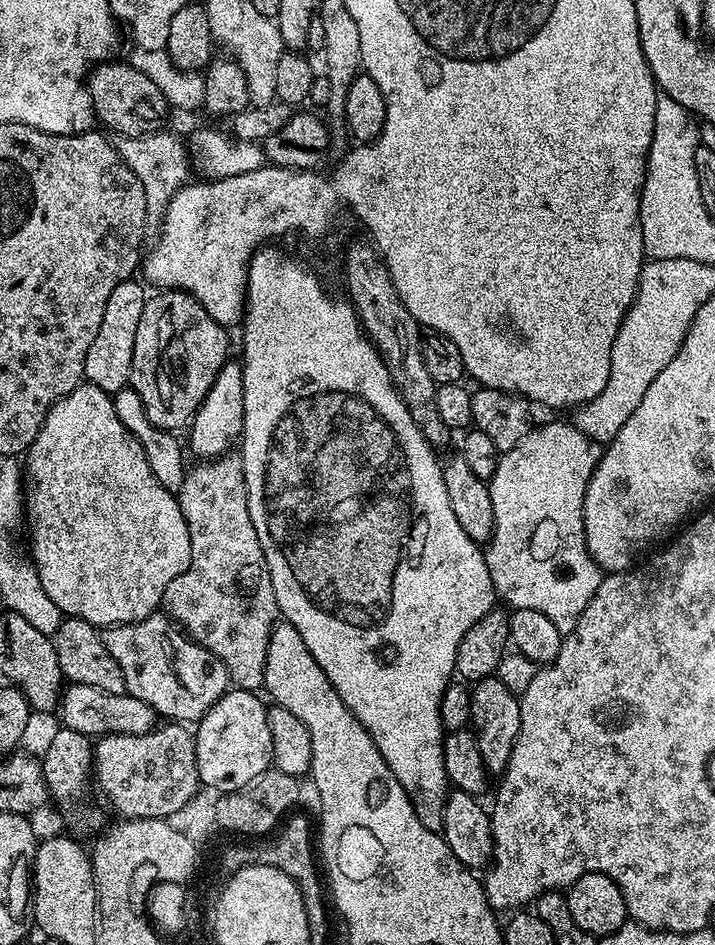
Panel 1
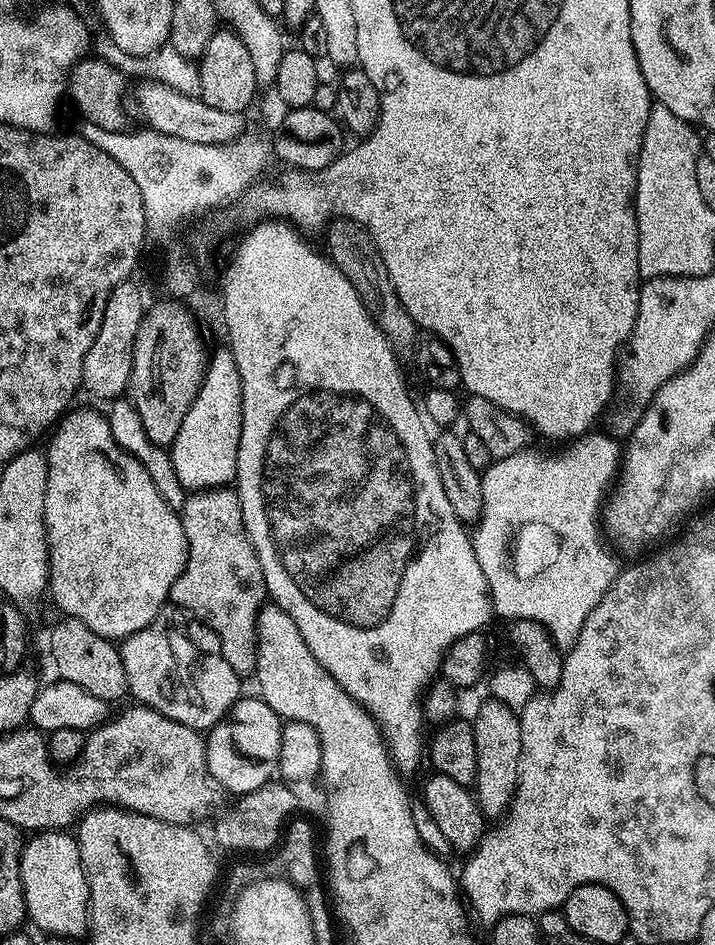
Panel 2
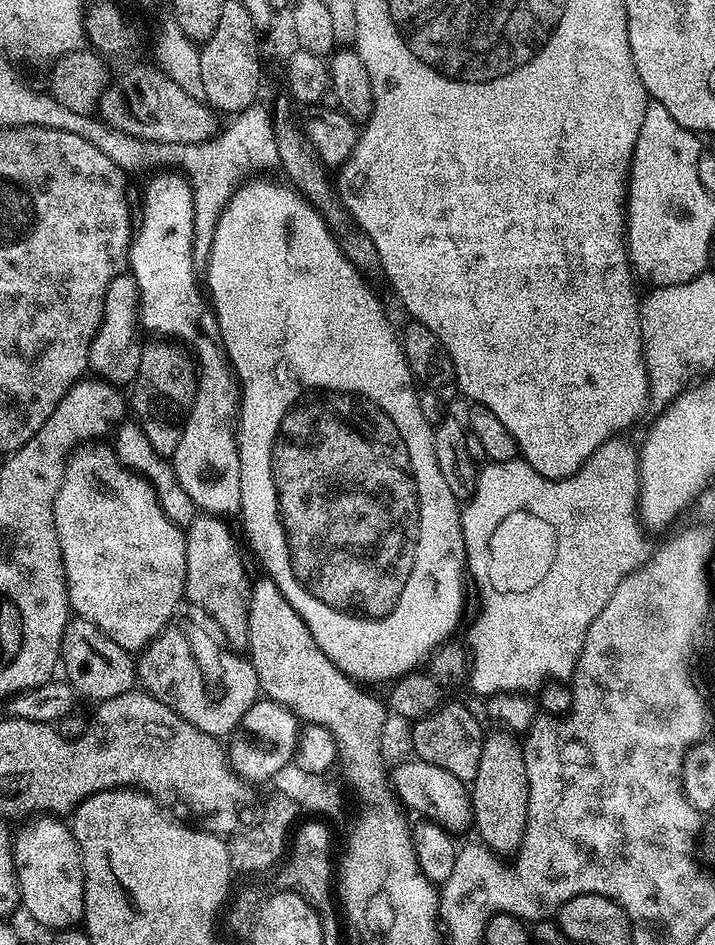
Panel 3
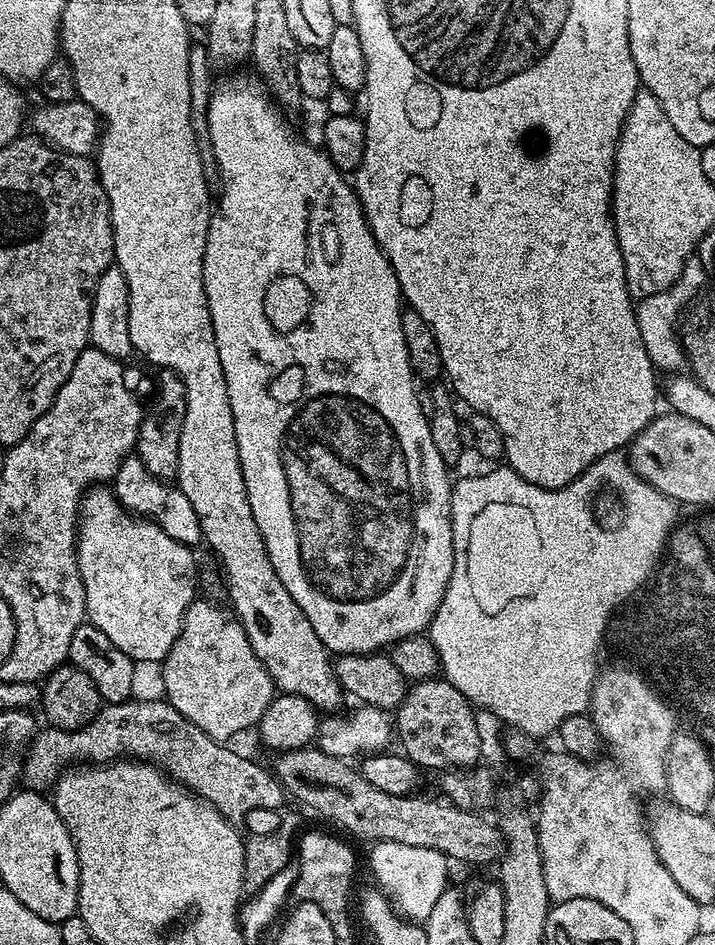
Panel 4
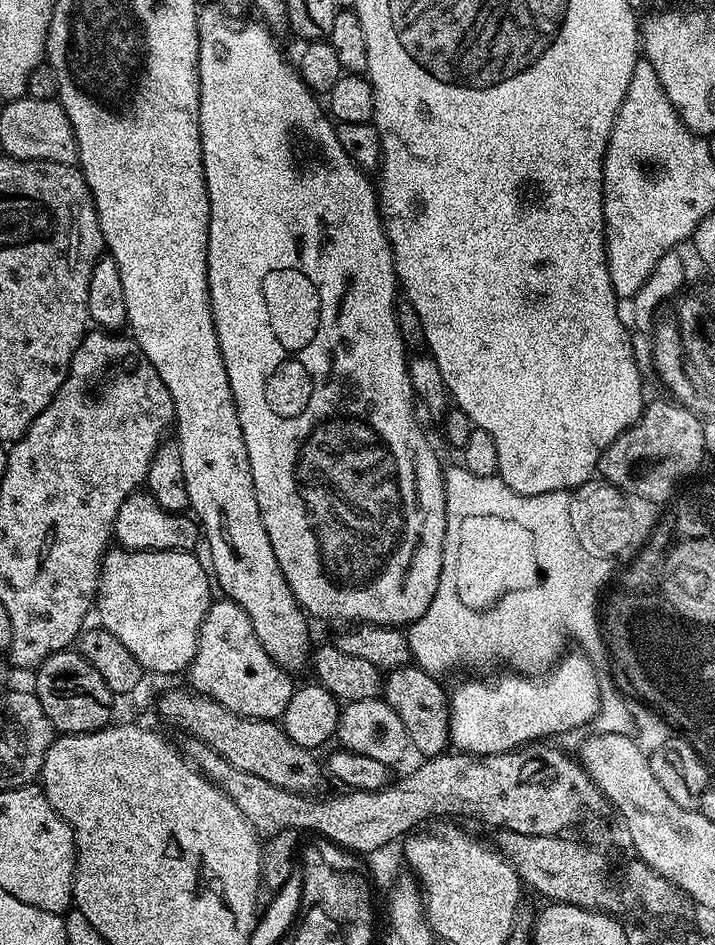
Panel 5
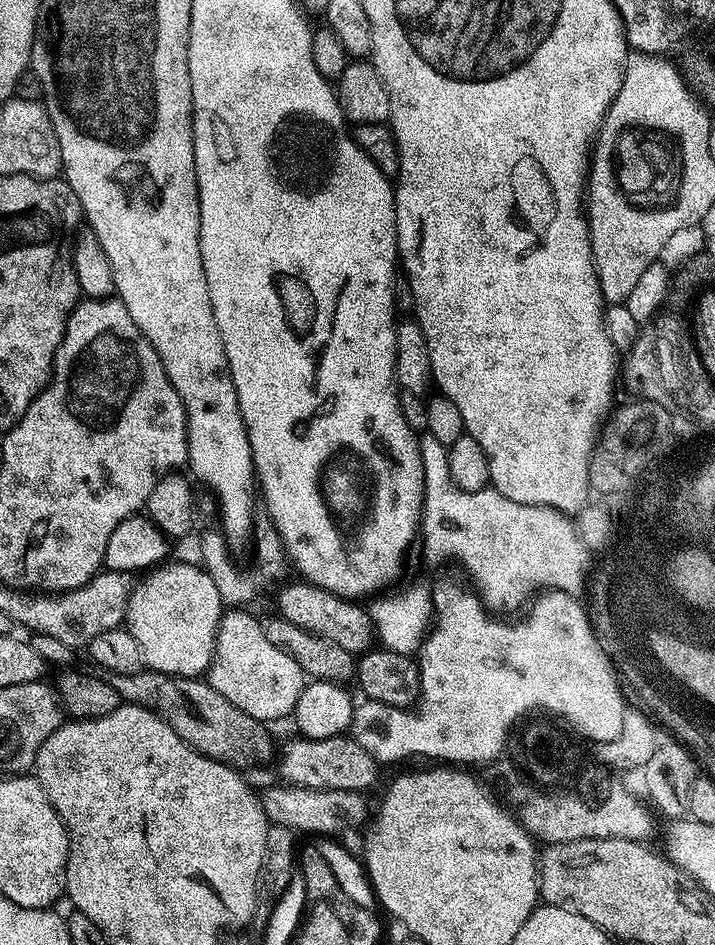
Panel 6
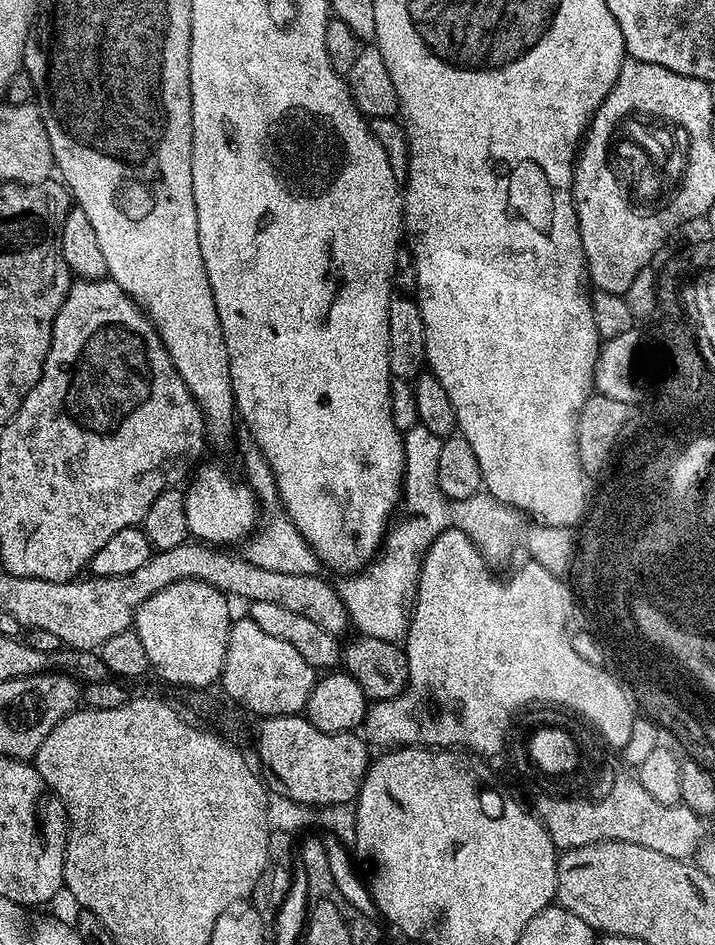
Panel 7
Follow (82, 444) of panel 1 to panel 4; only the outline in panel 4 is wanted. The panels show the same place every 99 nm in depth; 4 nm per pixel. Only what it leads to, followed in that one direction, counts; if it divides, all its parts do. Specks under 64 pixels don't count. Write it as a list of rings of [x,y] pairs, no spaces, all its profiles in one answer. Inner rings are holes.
[[[111,487],[89,488],[80,503],[76,533],[87,623],[102,630],[134,662],[163,662],[178,638],[186,610],[198,596],[192,552],[189,545],[179,544],[154,522],[125,511]]]

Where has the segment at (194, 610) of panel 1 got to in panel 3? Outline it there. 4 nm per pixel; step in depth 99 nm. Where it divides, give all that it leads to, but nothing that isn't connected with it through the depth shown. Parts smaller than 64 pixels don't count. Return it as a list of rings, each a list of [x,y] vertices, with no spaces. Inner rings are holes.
[[[211,514],[197,515],[194,523],[186,529],[186,586],[184,595],[187,603],[206,610],[206,614],[218,629],[219,635],[226,641],[227,647],[233,650],[244,650],[248,646],[248,598],[250,595],[250,579],[248,568],[244,565],[244,556],[221,517]]]

